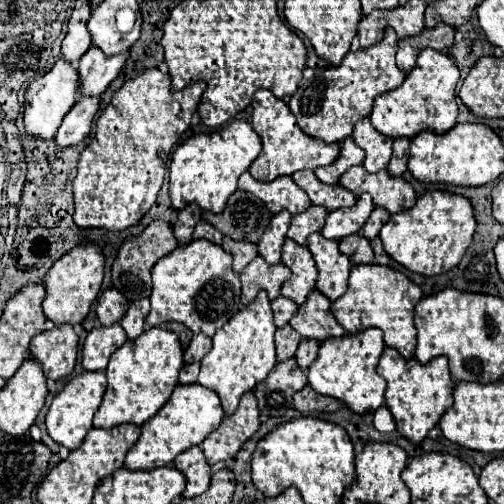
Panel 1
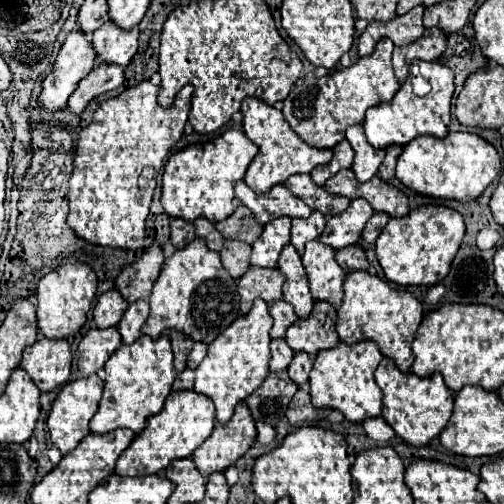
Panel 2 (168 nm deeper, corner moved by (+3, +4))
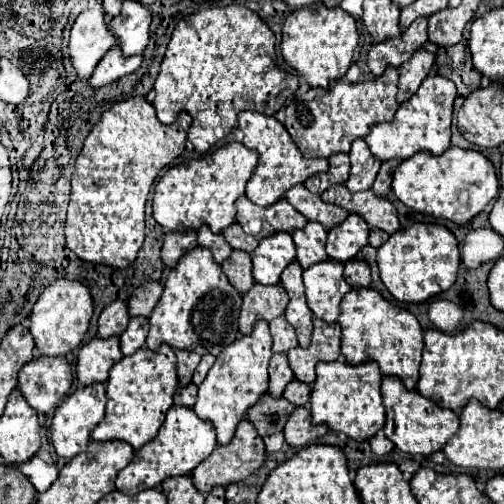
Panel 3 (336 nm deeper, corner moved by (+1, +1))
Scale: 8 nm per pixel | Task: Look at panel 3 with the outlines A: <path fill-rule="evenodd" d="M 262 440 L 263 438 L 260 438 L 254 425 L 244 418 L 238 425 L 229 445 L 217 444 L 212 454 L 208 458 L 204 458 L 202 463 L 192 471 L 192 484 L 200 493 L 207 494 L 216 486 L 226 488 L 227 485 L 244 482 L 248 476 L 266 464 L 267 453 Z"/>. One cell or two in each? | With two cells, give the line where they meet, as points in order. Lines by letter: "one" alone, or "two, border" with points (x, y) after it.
A: one

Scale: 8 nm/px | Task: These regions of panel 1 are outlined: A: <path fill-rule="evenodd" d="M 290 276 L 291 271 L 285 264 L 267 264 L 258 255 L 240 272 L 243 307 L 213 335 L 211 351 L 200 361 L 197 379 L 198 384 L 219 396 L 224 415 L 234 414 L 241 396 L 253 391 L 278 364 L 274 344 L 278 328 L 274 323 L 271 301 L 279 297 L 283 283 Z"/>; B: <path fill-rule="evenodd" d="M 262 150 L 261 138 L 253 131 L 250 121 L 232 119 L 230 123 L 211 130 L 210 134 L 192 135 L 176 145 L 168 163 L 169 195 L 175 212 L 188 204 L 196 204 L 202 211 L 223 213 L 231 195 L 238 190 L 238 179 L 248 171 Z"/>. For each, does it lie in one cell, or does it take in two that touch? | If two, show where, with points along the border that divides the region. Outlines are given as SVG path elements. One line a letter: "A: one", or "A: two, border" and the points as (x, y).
A: two, border (270, 301), (262, 290), (248, 304), (243, 306)
B: one

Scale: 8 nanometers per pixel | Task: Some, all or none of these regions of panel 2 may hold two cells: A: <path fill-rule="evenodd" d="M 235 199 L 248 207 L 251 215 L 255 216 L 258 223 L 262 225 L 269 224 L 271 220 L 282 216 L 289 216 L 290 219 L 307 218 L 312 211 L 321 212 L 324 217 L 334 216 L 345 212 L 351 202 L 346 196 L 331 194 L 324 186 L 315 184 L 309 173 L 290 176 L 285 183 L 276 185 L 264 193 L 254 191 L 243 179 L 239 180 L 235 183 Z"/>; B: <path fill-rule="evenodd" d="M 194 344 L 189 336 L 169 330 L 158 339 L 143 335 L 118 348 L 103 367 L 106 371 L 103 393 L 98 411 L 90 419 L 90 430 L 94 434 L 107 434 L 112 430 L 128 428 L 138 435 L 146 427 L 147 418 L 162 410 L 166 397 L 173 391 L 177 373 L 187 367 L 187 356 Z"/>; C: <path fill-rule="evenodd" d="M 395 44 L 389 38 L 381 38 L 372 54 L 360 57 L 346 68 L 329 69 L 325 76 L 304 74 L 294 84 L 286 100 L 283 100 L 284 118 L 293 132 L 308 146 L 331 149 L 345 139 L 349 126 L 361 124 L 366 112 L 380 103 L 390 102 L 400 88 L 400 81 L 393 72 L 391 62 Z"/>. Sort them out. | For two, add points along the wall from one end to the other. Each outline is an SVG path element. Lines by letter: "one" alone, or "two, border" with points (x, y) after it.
A: two, border (285, 183), (284, 185), (291, 192), (301, 198), (313, 210)
B: two, border (166, 333), (170, 340), (173, 367), (177, 372)
C: one

